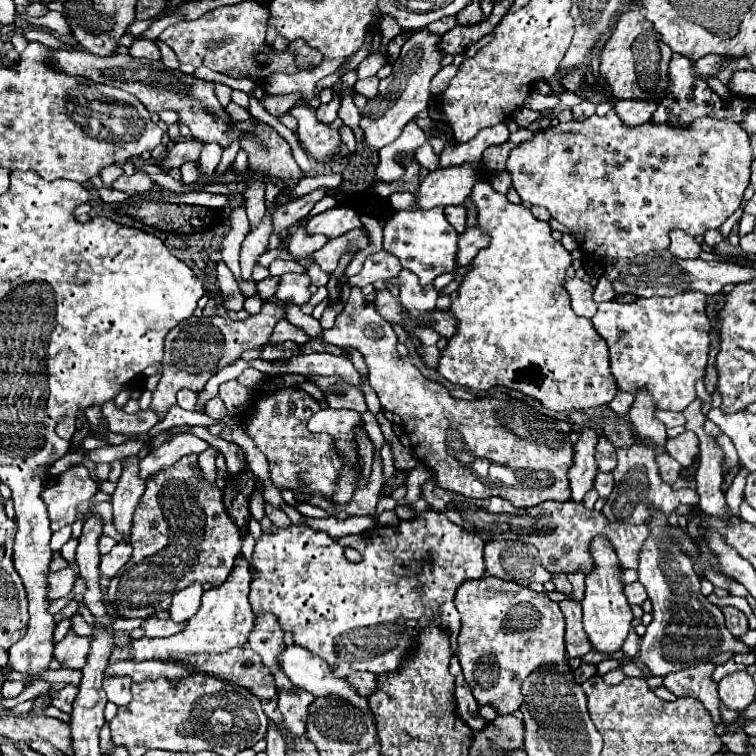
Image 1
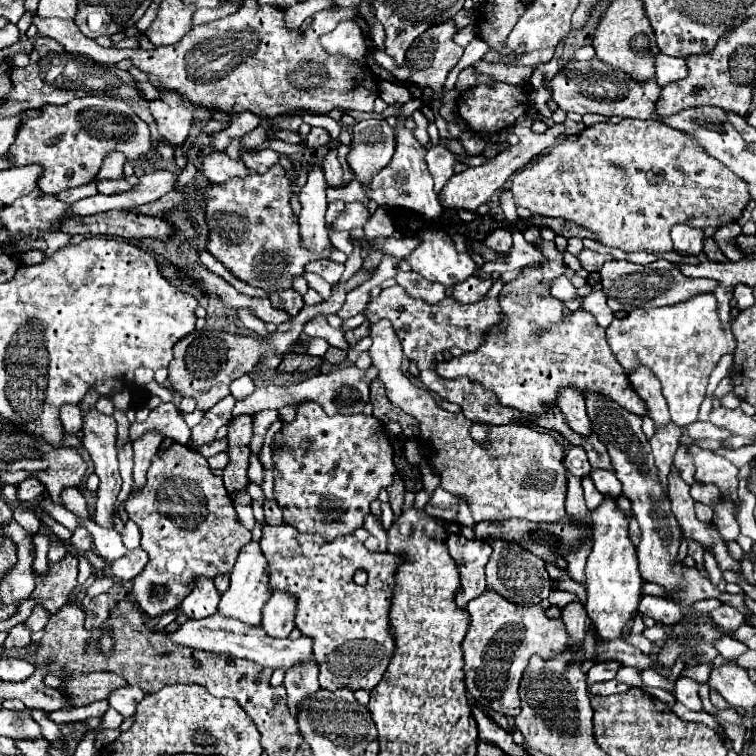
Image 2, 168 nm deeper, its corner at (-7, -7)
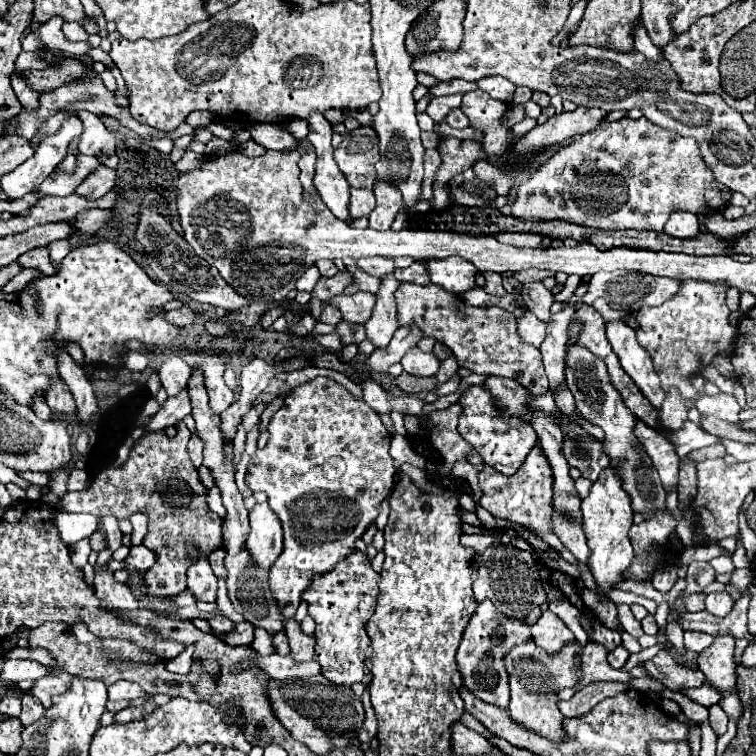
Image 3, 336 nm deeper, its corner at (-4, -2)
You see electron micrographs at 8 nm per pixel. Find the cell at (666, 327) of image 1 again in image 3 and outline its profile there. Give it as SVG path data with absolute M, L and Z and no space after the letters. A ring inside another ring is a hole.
M683 282L681 292L675 294L671 300L663 302L657 308L643 306L635 318L637 318L637 342L651 354L655 370L661 378L661 388L667 392L671 388L677 388L685 404L693 404L699 392L693 388L693 378L707 366L711 360L719 354L725 354L731 350L735 328L729 322L731 310L725 304L725 286L723 284L709 284L709 282Z

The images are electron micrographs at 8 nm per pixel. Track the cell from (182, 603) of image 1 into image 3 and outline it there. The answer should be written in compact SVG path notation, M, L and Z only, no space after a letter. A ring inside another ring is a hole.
M199 558L187 570L187 590L203 602L215 602L217 598L217 576L213 574L207 558Z

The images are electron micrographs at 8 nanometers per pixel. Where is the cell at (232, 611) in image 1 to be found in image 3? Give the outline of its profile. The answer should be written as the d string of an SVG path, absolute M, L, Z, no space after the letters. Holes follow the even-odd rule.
M255 504L255 508L249 514L251 522L251 534L245 542L253 566L257 570L269 570L275 562L275 558L283 550L283 528L279 518L273 514L273 510L263 504Z

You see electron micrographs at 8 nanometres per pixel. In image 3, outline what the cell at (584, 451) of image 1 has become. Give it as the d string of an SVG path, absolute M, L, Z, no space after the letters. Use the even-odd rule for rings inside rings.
M565 306L559 314L553 314L547 326L547 336L539 346L543 354L545 374L549 378L549 390L559 394L559 386L565 384L565 358L567 358L567 324L575 314L573 306Z

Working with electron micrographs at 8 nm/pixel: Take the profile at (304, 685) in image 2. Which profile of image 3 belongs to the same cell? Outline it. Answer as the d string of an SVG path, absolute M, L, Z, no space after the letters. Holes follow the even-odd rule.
M289 618L285 622L285 632L289 636L289 656L297 662L305 662L305 660L313 660L315 654L315 638L307 636L301 632L301 626Z

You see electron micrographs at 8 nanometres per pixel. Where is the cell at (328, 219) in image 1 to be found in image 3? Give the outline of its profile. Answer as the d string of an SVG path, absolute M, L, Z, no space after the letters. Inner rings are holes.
M351 188L351 200L349 200L349 214L351 218L367 216L375 208L375 196L371 190L363 188Z

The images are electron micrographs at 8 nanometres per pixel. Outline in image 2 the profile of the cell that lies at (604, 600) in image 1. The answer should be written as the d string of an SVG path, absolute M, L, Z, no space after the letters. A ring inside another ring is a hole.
M604 495L602 505L590 511L590 519L592 519L594 547L586 563L586 591L588 591L586 611L598 635L604 641L610 641L622 637L622 627L632 619L634 609L638 607L640 601L642 577L638 573L636 547L628 537L628 519L618 509L616 499Z

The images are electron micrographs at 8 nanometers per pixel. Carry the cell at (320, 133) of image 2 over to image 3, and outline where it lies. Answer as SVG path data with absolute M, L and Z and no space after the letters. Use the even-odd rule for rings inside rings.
M255 124L249 128L253 140L267 150L295 150L299 148L299 140L293 138L285 128L275 124Z

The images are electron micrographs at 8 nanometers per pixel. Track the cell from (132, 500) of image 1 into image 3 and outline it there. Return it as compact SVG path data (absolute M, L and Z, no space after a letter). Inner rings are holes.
M183 390L175 398L167 398L167 402L161 406L161 410L149 420L147 426L143 426L143 436L155 432L155 430L165 430L167 426L173 426L175 422L183 420L187 414L191 414L191 404L187 390Z

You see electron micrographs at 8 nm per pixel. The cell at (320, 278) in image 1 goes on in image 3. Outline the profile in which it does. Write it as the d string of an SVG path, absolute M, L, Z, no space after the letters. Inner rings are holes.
M311 266L311 268L307 268L307 270L305 270L305 274L295 282L295 286L297 286L297 290L311 292L311 290L315 288L315 284L319 282L319 278L321 278L319 270L317 270L315 266Z

